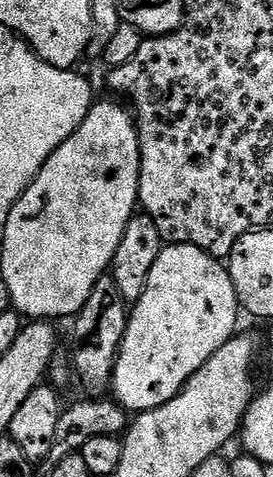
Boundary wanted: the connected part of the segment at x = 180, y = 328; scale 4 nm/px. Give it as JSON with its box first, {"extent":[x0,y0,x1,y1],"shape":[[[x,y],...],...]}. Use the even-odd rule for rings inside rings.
{"extent":[112,245,239,412],"shape":[[[166,245],[159,252],[159,260],[155,260],[155,268],[151,268],[151,276],[147,276],[143,296],[132,303],[129,323],[113,369],[112,397],[130,412],[154,410],[167,404],[167,400],[183,389],[189,377],[199,372],[199,368],[203,368],[203,364],[207,364],[207,360],[211,360],[211,356],[238,333],[237,314],[239,303],[235,284],[231,284],[224,261],[194,246]]]}

